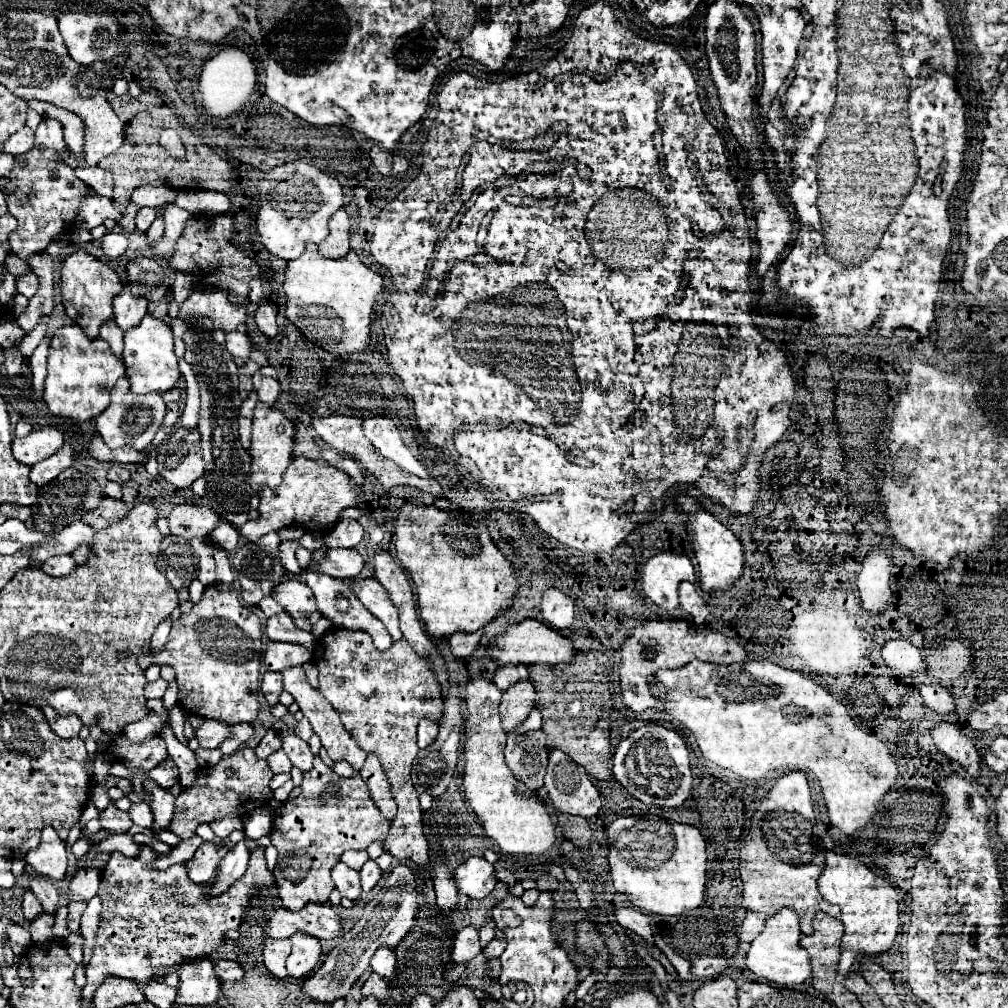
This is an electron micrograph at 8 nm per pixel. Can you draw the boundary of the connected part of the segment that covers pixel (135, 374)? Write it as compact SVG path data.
M145 316L135 328L125 332L123 342L125 342L123 362L127 366L127 378L131 384L131 392L135 394L167 392L177 386L181 372L177 368L177 356L173 352L173 332L163 320Z

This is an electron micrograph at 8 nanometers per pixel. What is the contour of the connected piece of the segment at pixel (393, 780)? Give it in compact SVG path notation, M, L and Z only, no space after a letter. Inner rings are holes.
M329 630L323 638L317 640L315 652L313 652L313 662L319 668L319 692L331 702L331 706L341 714L341 722L347 728L347 732L353 736L353 740L359 744L359 748L367 754L375 754L381 762L381 768L389 780L393 800L397 802L397 816L391 822L389 834L383 840L383 850L389 852L395 860L403 862L409 860L413 864L421 864L423 872L423 900L431 910L429 918L435 918L435 892L433 892L433 882L427 876L427 860L429 860L429 846L427 838L423 834L423 812L419 810L419 800L417 792L413 790L411 784L411 764L419 752L417 748L417 724L423 718L429 718L433 722L439 722L443 718L443 694L441 686L435 680L435 674L427 668L427 660L417 656L417 652L409 646L404 638L394 642L386 651L375 648L371 636L367 632L359 630Z

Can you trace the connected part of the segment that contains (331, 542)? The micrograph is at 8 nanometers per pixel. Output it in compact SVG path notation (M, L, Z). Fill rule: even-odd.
M341 520L333 530L329 530L323 540L327 548L355 548L365 536L363 526L357 520Z

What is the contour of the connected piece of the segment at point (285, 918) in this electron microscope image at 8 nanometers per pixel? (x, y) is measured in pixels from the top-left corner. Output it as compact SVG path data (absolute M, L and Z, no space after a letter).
M305 904L299 912L287 908L271 912L265 930L269 938L289 938L295 932L305 932L319 940L331 940L341 932L339 916L327 904Z

